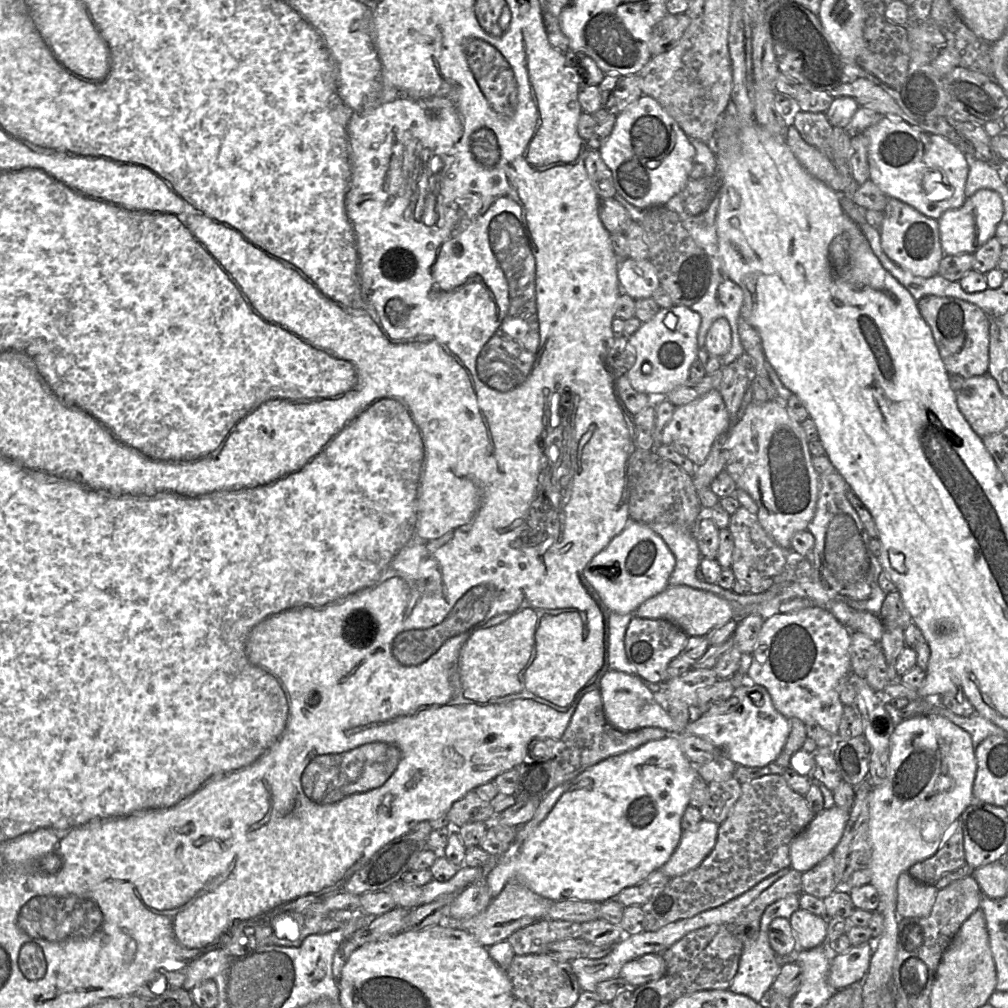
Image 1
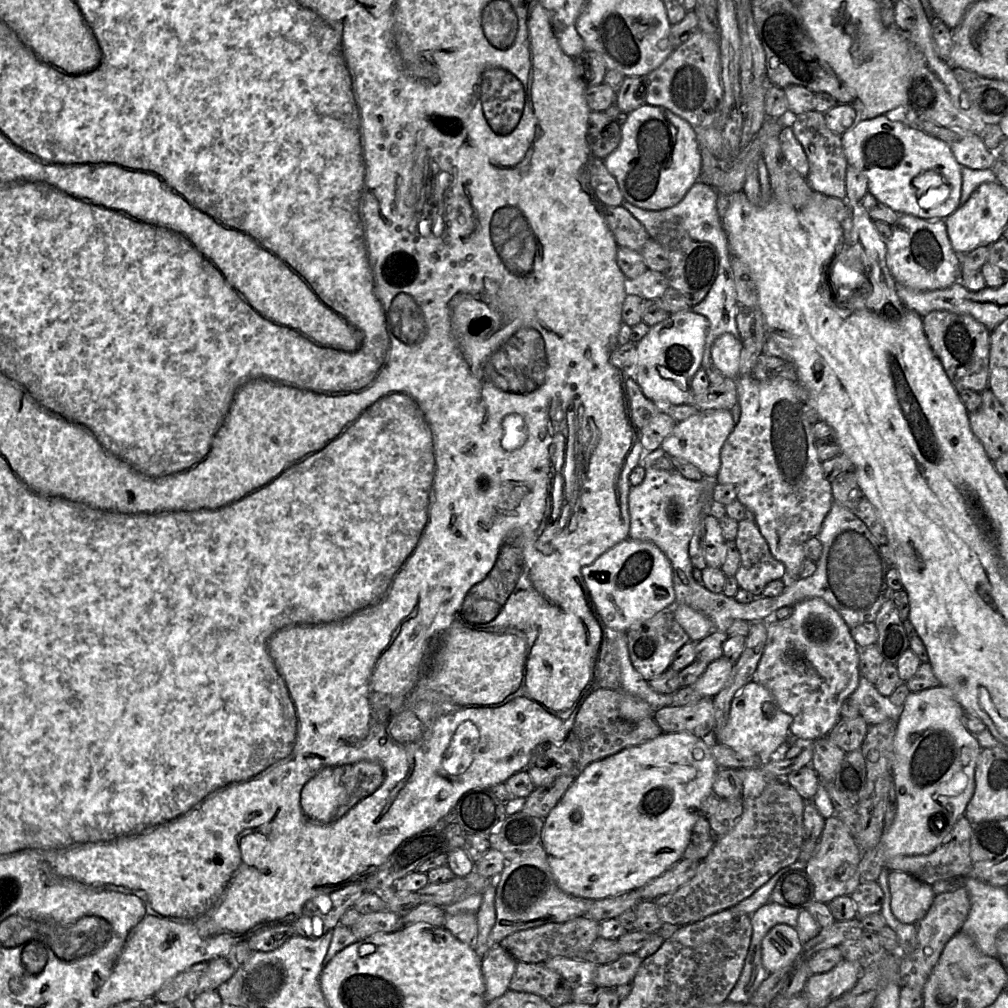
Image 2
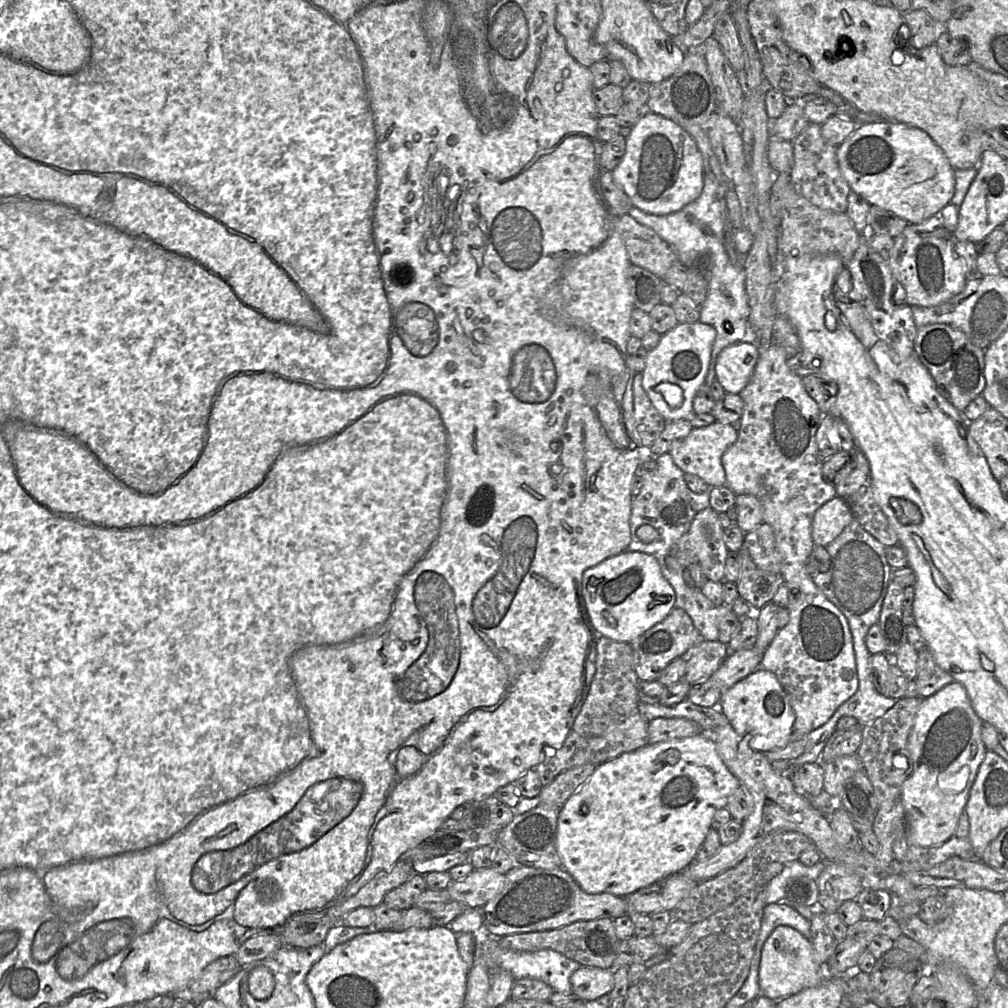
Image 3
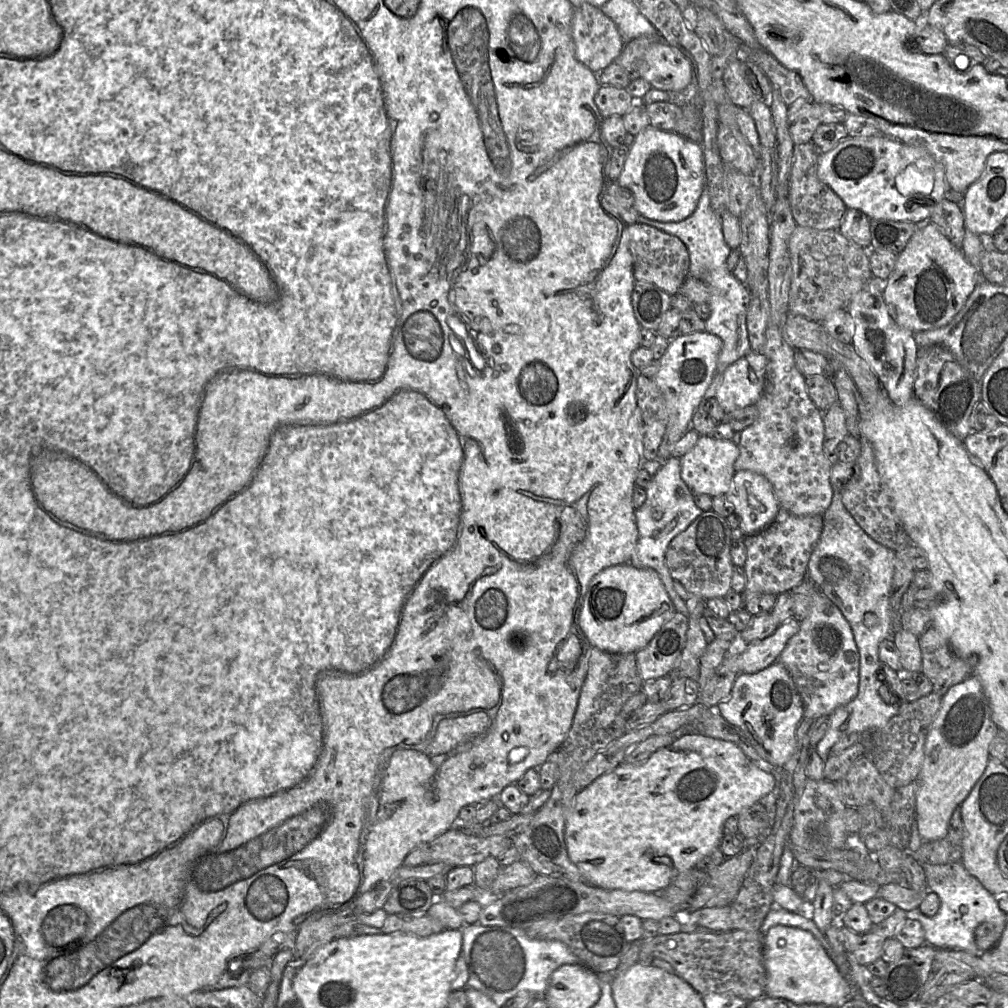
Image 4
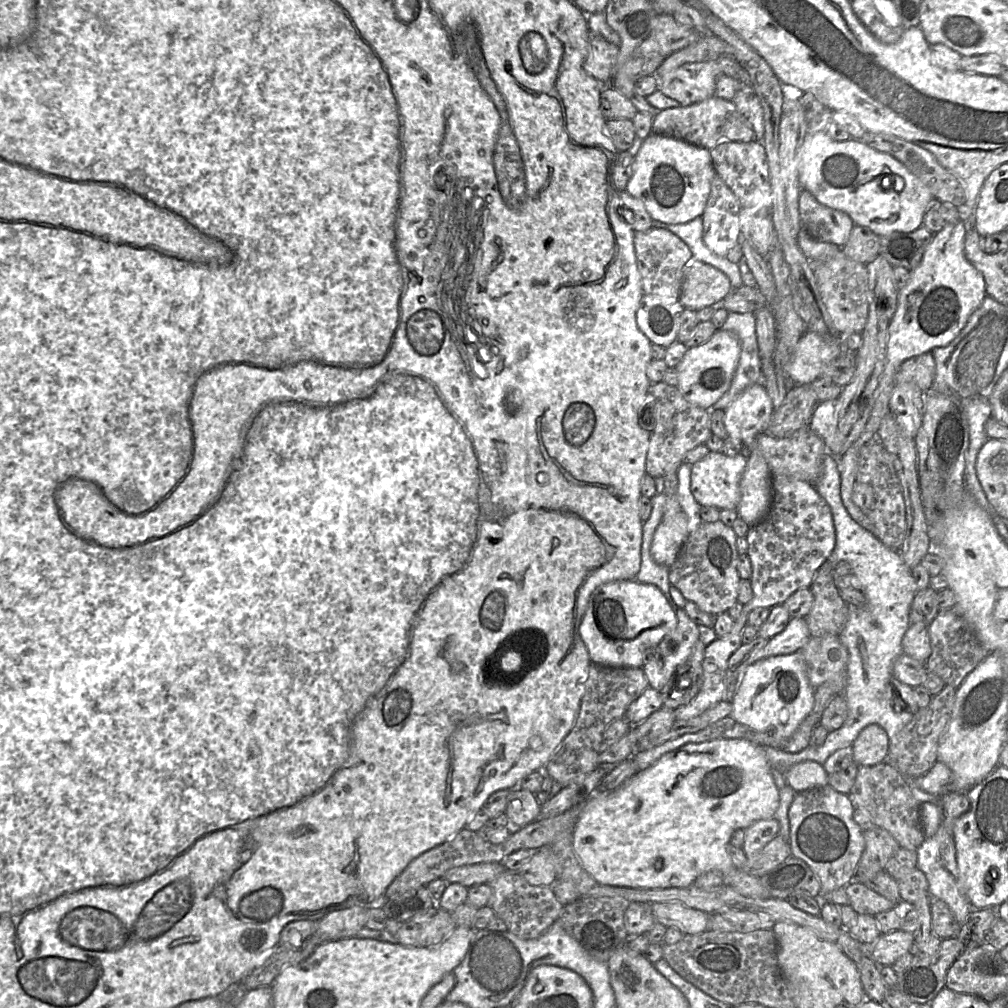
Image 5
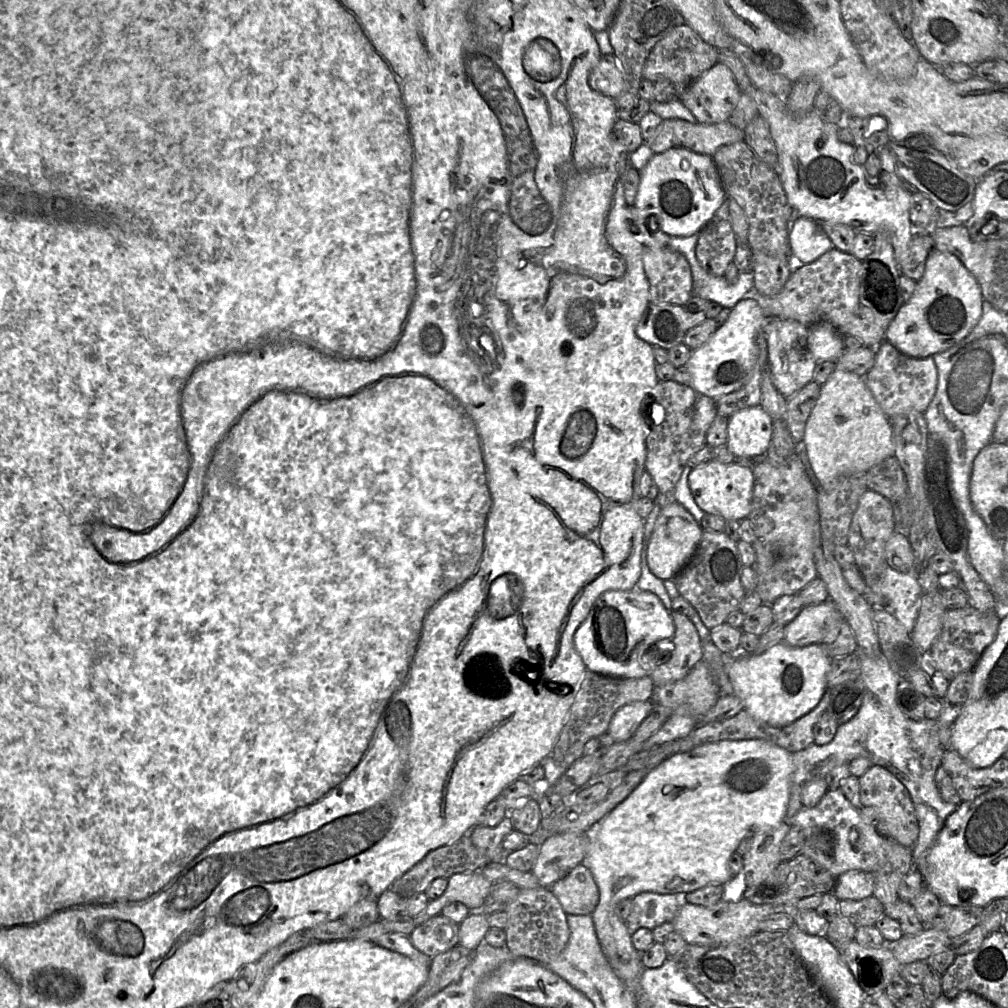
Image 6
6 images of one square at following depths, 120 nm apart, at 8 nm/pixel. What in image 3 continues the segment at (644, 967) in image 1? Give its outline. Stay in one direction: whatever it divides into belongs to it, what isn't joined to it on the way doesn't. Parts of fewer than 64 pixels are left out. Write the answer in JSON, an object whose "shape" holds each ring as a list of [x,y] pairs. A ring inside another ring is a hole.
{"shape":[[[582,966],[570,978],[572,993],[585,1002],[593,1001],[613,989],[614,969]]]}

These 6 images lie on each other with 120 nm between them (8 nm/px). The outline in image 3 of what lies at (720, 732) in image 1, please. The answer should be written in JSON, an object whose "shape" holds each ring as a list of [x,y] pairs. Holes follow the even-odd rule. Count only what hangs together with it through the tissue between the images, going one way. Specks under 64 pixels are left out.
{"shape":[[[757,668],[750,675],[724,690],[718,707],[739,737],[753,750],[765,752],[782,748],[793,733],[795,713],[782,685],[768,670]]]}

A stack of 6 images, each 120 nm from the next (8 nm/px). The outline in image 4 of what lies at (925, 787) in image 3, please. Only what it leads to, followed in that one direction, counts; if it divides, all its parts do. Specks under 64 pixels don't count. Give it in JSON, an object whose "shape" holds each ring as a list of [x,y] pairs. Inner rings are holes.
{"shape":[[[971,675],[942,696],[939,711],[924,744],[924,760],[916,779],[915,819],[923,842],[943,839],[954,810],[960,807],[983,775],[990,759],[989,746],[999,732],[979,679]]]}

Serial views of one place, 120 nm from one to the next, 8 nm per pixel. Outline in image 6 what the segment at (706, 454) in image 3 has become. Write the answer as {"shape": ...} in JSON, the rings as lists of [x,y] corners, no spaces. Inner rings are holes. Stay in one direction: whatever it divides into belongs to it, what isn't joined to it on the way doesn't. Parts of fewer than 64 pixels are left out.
{"shape":[[[713,459],[693,467],[688,483],[695,502],[705,513],[721,516],[725,520],[740,521],[748,518],[754,487],[753,470],[750,467],[735,462],[721,463]]]}

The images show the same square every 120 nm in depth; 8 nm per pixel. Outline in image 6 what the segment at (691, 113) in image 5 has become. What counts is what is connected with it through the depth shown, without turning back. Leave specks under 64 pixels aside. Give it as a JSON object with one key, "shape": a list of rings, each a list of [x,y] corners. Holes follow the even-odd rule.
{"shape":[[[664,119],[646,144],[654,153],[674,147],[713,156],[724,145],[744,141],[745,131],[729,121],[716,124],[691,123],[681,119]]]}

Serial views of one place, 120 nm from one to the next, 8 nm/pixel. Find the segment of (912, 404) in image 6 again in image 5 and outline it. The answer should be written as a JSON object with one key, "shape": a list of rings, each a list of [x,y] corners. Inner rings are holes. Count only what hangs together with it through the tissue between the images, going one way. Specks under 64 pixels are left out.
{"shape":[[[931,352],[913,356],[901,363],[895,382],[914,383],[923,392],[931,389],[935,379],[935,360]]]}

